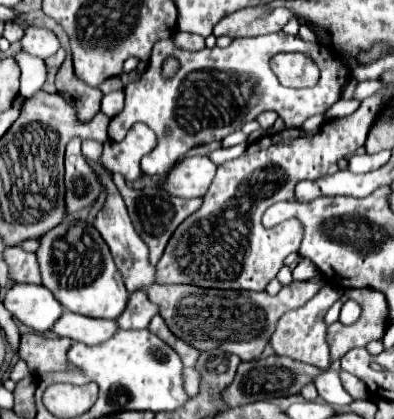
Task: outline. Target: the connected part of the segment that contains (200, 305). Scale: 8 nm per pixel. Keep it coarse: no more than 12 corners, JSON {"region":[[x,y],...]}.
{"region":[[153,284],[147,296],[177,338],[253,360],[279,316],[323,285],[277,296]]}

